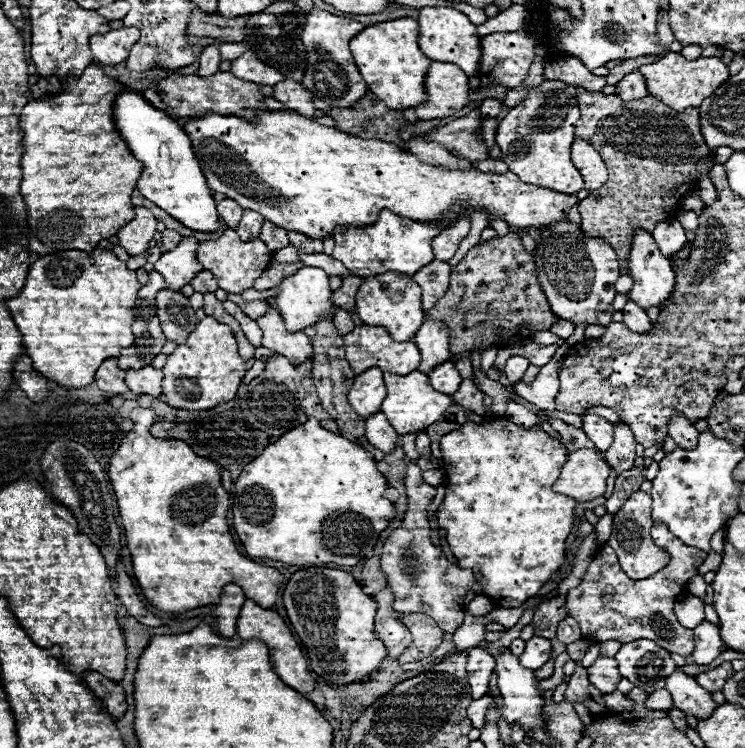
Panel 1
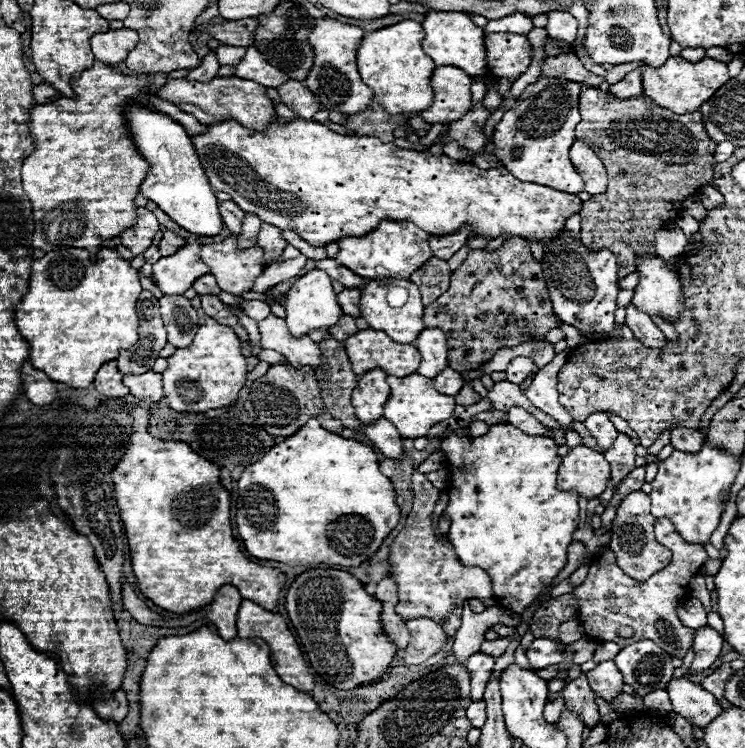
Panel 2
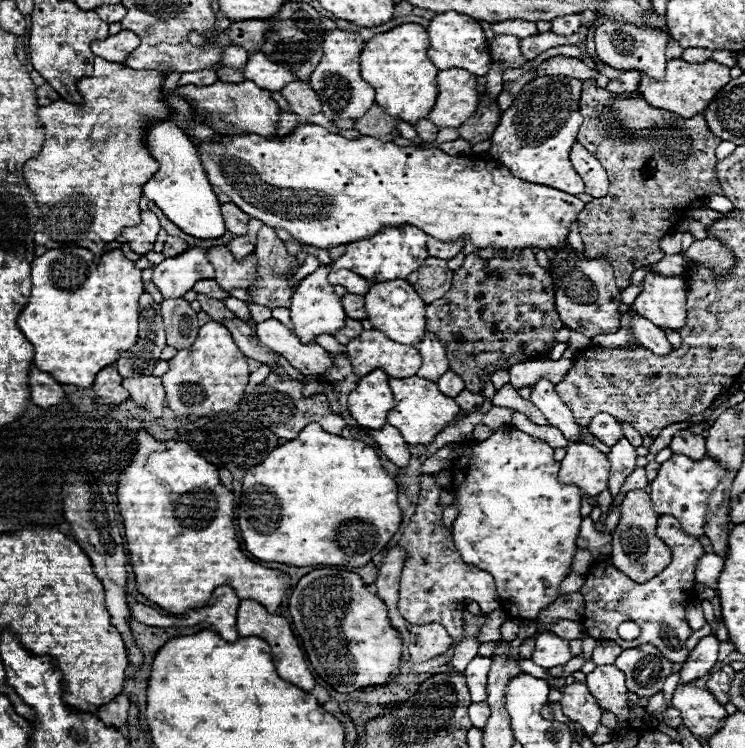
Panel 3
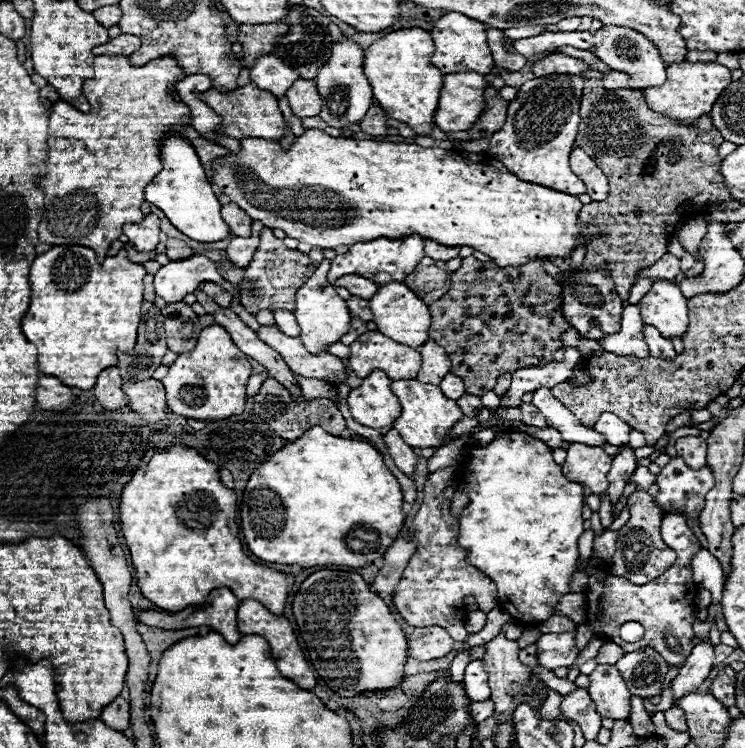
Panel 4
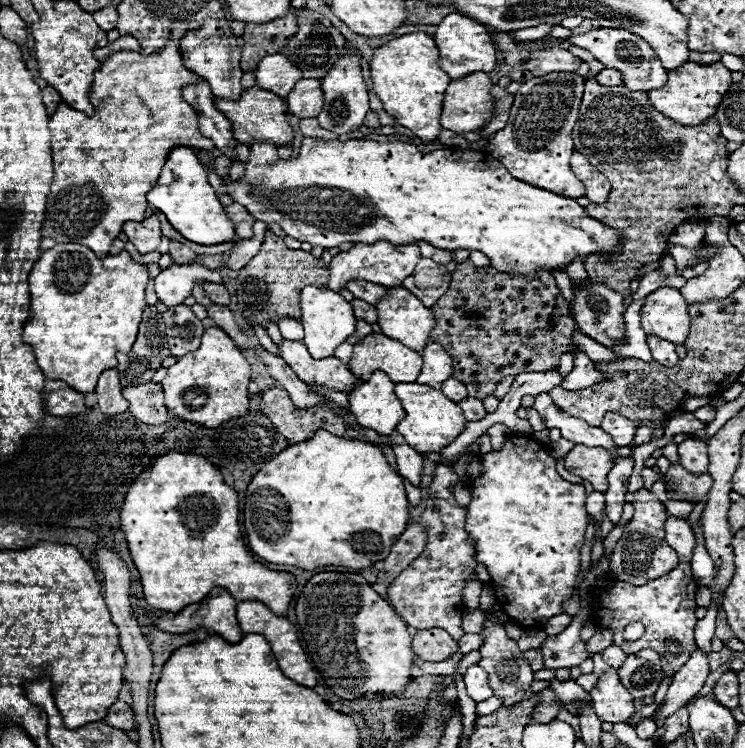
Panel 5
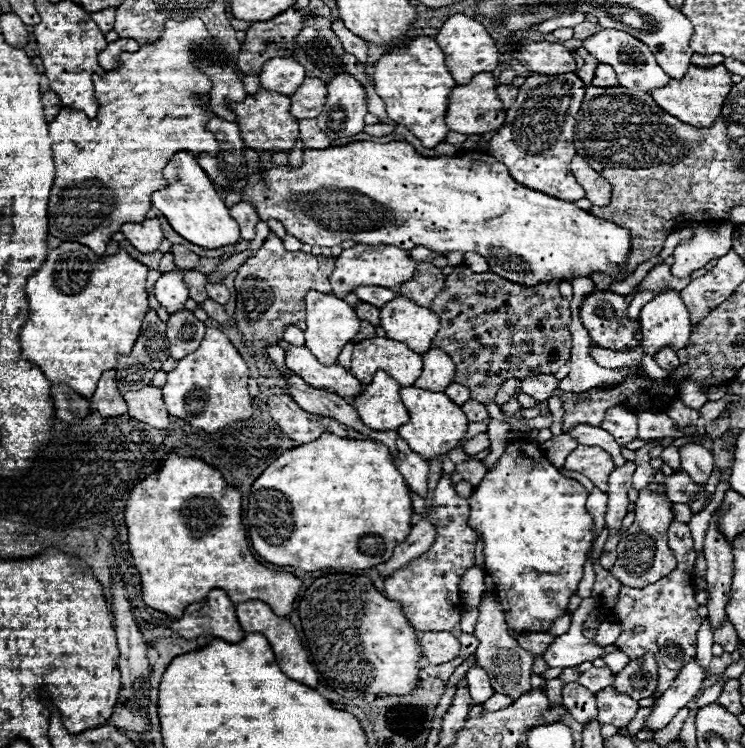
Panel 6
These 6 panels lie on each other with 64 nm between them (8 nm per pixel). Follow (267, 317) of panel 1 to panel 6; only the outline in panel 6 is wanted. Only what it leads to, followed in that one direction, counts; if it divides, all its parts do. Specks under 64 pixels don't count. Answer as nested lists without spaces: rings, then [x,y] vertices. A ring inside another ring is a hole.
[[[304,346],[290,348],[290,352],[286,354],[286,366],[308,386],[336,392],[344,398],[356,398],[360,396],[360,392],[364,392],[364,384],[358,382],[348,370],[344,370],[340,364],[320,364]]]

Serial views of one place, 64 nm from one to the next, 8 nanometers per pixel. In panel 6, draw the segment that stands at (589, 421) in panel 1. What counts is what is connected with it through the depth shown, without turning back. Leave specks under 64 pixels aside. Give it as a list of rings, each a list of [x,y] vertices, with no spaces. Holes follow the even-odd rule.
[[[614,406],[606,410],[606,416],[600,424],[602,430],[610,432],[618,444],[628,444],[638,438],[638,418],[626,406]]]

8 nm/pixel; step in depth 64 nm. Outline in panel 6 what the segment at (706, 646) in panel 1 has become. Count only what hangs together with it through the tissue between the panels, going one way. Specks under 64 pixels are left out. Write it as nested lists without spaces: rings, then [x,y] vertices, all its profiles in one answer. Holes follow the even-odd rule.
[[[696,660],[688,662],[680,670],[680,676],[672,682],[672,686],[660,696],[660,700],[654,702],[652,712],[646,716],[642,728],[652,730],[652,732],[662,730],[678,714],[680,708],[688,706],[688,702],[694,700],[694,696],[702,688],[704,678],[706,678],[706,674],[698,666],[698,662]]]

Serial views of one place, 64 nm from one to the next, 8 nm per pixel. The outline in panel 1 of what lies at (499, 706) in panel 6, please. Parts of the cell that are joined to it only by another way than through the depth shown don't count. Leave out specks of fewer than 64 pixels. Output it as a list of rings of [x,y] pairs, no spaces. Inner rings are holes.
[[[482,696],[480,700],[472,700],[472,704],[468,706],[468,718],[472,720],[472,726],[474,728],[484,728],[484,722],[486,722],[486,710],[488,706],[492,704],[492,698],[490,696]]]

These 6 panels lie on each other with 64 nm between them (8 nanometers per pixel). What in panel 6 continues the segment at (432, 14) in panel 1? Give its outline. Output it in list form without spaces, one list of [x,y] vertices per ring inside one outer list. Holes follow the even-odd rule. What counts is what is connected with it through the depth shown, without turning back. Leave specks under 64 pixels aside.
[[[454,14],[446,20],[446,24],[440,28],[440,34],[436,36],[438,46],[442,48],[446,56],[446,66],[452,72],[454,80],[462,86],[468,84],[476,74],[480,72],[494,72],[498,68],[498,48],[486,28],[476,22],[474,18],[468,18],[464,14]]]

